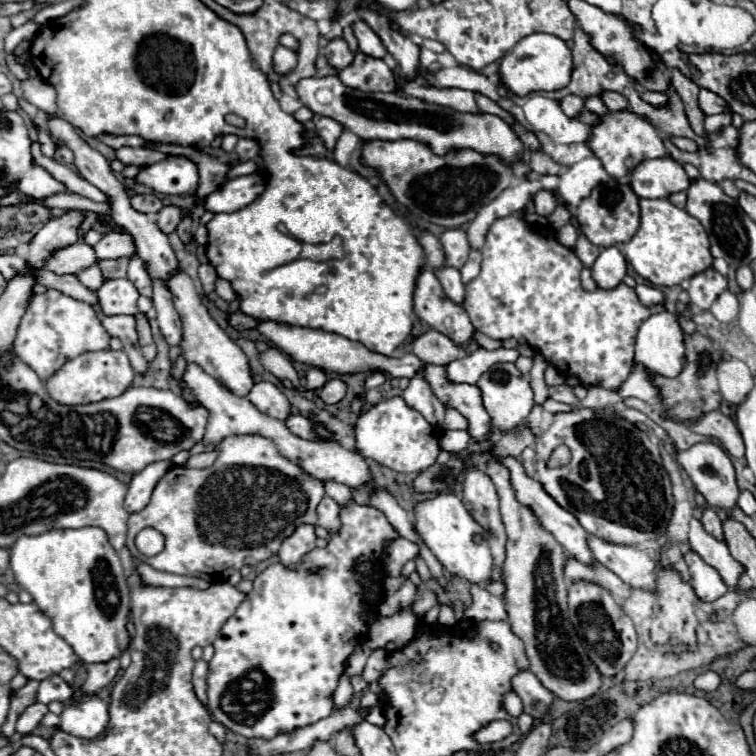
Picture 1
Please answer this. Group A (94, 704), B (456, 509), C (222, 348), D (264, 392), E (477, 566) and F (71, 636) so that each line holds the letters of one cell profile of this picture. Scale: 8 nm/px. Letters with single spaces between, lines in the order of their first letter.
A
B E
C
D
F

